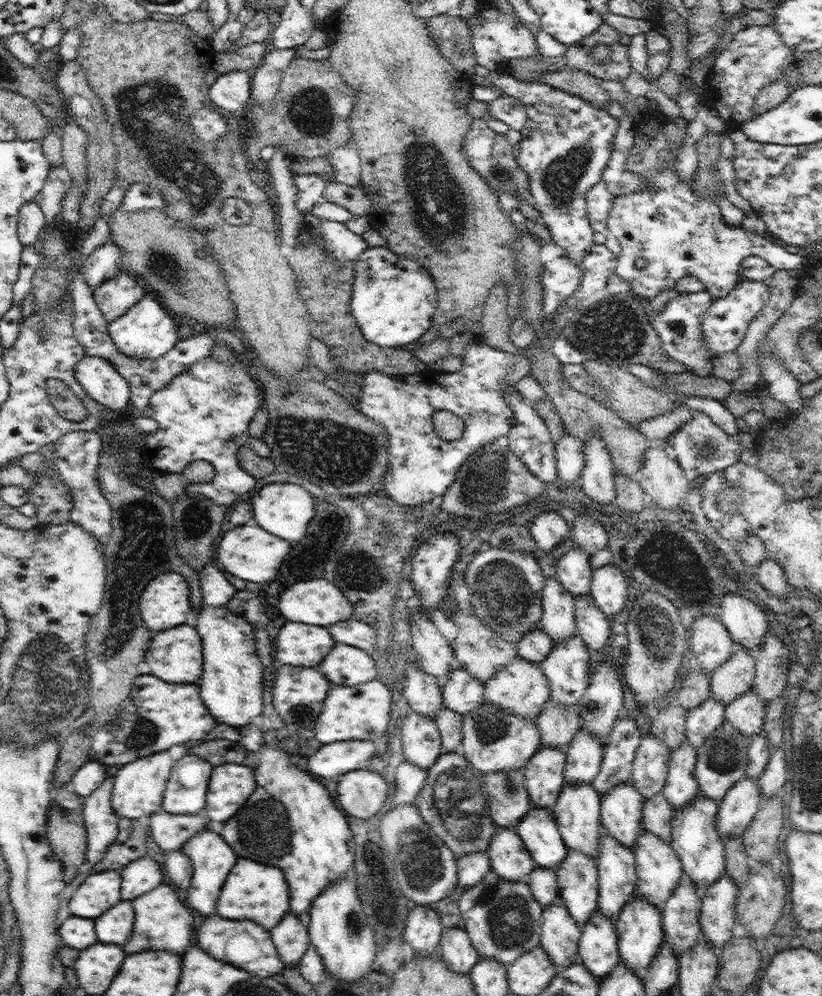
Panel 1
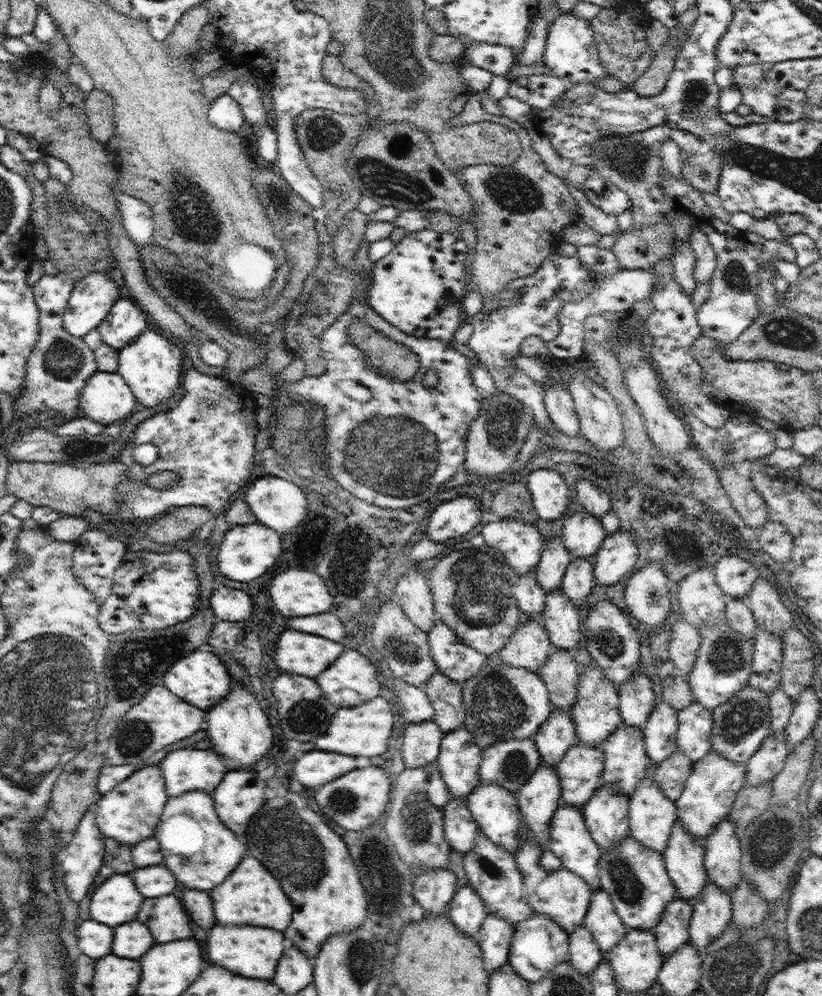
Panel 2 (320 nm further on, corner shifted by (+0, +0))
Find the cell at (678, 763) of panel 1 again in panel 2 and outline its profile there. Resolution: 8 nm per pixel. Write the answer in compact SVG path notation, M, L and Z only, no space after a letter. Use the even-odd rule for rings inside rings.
M695 700L678 711L676 746L691 758L693 764L711 751L712 713L712 709L705 709Z

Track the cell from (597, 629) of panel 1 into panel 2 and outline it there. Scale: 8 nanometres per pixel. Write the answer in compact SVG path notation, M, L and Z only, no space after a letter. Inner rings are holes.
M594 556L578 557L567 566L564 573L560 591L578 609L587 606L586 600L597 584L594 567Z

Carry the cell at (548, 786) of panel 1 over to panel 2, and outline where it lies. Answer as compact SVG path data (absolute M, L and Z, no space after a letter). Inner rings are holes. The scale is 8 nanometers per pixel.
M553 708L532 738L542 765L555 767L572 746L579 744L571 710Z

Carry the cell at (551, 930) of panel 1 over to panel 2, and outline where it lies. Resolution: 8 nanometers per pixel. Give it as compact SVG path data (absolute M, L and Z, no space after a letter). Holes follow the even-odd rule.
M520 813L520 828L517 830L519 837L519 849L515 852L515 863L523 874L523 881L526 887L525 897L528 904L536 913L542 913L550 917L561 926L561 929L568 934L577 930L577 926L583 924L586 913L591 905L593 890L591 886L578 874L562 867L557 871L545 871L540 864L540 857L544 850L532 837L529 837L527 830L522 827L525 824L525 816Z

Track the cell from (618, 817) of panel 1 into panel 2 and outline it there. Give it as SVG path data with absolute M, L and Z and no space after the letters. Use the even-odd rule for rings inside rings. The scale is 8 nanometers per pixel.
M622 723L600 744L605 754L602 785L616 785L629 798L632 796L651 764L644 740L643 729Z

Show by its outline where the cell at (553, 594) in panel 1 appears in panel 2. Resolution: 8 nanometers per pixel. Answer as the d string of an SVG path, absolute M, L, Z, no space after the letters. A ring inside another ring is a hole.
M561 539L545 543L539 563L535 568L536 578L546 594L560 592L561 582L567 566L576 556L568 550Z

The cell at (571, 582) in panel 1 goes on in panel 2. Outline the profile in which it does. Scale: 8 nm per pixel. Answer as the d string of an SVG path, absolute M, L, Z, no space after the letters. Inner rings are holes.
M586 509L564 522L561 540L576 558L594 556L604 539L606 532L601 520L588 514Z

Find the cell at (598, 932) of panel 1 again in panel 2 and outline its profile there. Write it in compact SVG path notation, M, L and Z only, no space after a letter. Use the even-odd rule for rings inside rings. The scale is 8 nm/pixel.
M602 888L593 892L583 925L590 930L603 954L612 951L629 930L616 912L610 895Z

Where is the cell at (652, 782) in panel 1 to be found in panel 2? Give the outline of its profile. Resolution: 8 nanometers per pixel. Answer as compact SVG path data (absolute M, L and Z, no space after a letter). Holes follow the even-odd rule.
M656 701L642 729L644 750L648 753L651 764L658 766L677 750L678 712L669 702Z

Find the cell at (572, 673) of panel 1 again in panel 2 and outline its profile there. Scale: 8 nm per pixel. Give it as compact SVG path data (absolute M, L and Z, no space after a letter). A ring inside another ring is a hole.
M561 591L547 594L542 623L554 648L576 652L584 628L578 608Z

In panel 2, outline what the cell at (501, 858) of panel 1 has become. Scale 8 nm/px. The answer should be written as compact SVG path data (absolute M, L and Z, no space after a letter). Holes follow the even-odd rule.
M480 782L467 798L467 805L480 832L515 856L521 813L515 794L500 785Z

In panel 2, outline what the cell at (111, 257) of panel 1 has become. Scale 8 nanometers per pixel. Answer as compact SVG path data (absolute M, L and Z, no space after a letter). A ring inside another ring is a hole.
M91 272L76 280L63 312L64 328L83 339L88 331L97 328L123 294L124 289L105 272Z

